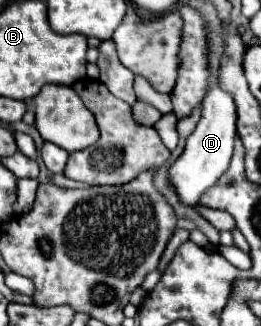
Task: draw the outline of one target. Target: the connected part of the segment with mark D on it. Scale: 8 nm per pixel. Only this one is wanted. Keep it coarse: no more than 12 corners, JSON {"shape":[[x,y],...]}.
{"shape":[[213,86],[169,184],[197,206],[233,156],[233,98]]}

